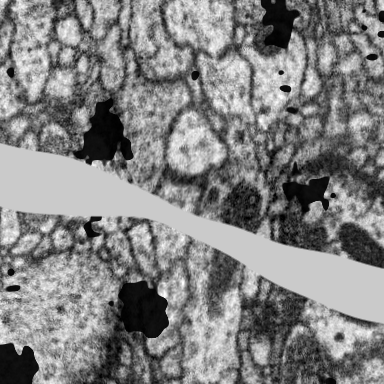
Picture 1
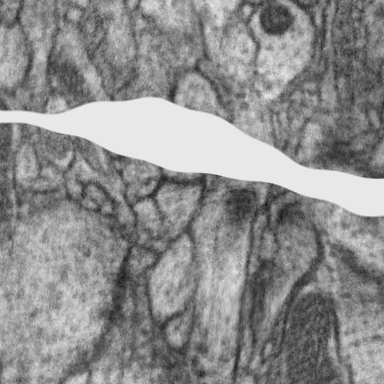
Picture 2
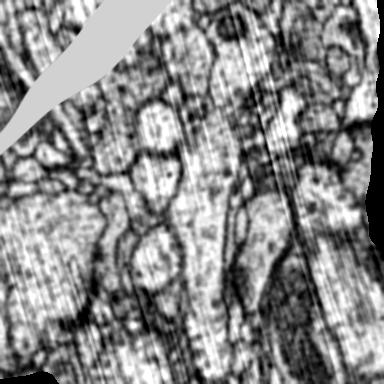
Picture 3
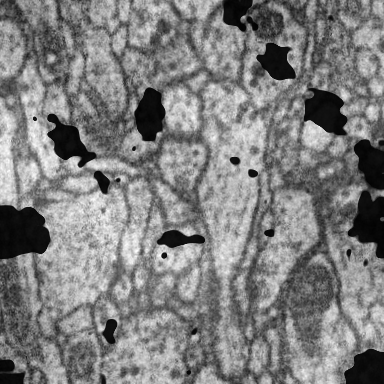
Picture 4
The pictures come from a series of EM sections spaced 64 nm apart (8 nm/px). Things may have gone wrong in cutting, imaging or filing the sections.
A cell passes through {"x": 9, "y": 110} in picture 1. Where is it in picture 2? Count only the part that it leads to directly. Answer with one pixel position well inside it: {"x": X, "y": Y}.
{"x": 10, "y": 60}

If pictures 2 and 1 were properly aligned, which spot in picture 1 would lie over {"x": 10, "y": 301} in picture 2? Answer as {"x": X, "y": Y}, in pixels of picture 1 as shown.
{"x": 10, "y": 325}

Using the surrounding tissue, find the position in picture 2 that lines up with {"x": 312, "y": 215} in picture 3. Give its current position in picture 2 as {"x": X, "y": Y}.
{"x": 339, "y": 255}

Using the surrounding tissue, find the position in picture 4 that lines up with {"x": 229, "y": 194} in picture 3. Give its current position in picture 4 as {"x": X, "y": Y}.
{"x": 255, "y": 192}

